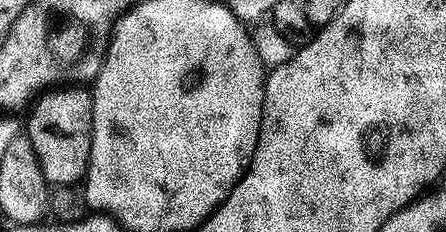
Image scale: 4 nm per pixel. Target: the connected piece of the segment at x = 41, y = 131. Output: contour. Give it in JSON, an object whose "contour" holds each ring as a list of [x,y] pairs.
{"contour":[[[59,86],[44,91],[38,97],[40,100],[36,99],[30,105],[27,124],[25,120],[25,135],[32,143],[41,174],[48,185],[75,186],[87,175],[87,163],[91,157],[91,92],[83,88],[86,87]]]}

